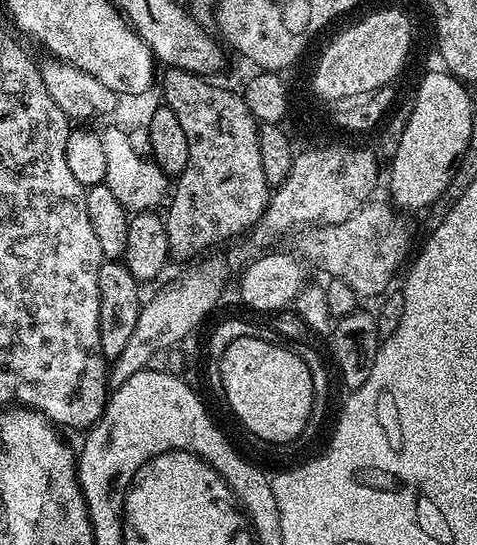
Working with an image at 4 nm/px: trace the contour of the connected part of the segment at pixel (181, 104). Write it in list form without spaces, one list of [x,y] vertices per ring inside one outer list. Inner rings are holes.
[[[166,67],[163,72],[160,75],[161,102],[170,107],[172,113],[176,113],[180,126],[188,137],[188,165],[173,184],[164,218],[171,256],[175,260],[190,259],[224,239],[253,228],[270,204],[272,188],[264,177],[264,165],[260,162],[260,124],[248,109],[245,98],[239,92],[237,95],[226,87],[217,87],[209,78],[193,75],[179,67]]]

